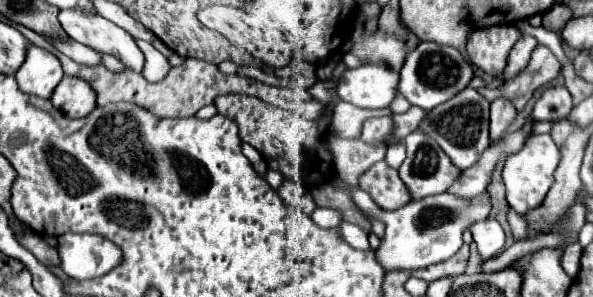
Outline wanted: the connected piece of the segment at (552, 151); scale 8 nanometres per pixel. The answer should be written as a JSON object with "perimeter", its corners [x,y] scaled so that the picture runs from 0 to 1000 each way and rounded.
{"perimeter":[[[899,455],[892,461],[892,475],[885,475],[885,502],[865,515],[865,529],[855,529],[848,562],[848,609],[855,630],[855,684],[865,710],[885,731],[892,704],[906,704],[906,690],[912,690],[912,677],[933,623],[933,576],[939,562],[939,542],[943,502],[933,481],[929,455]]]}

